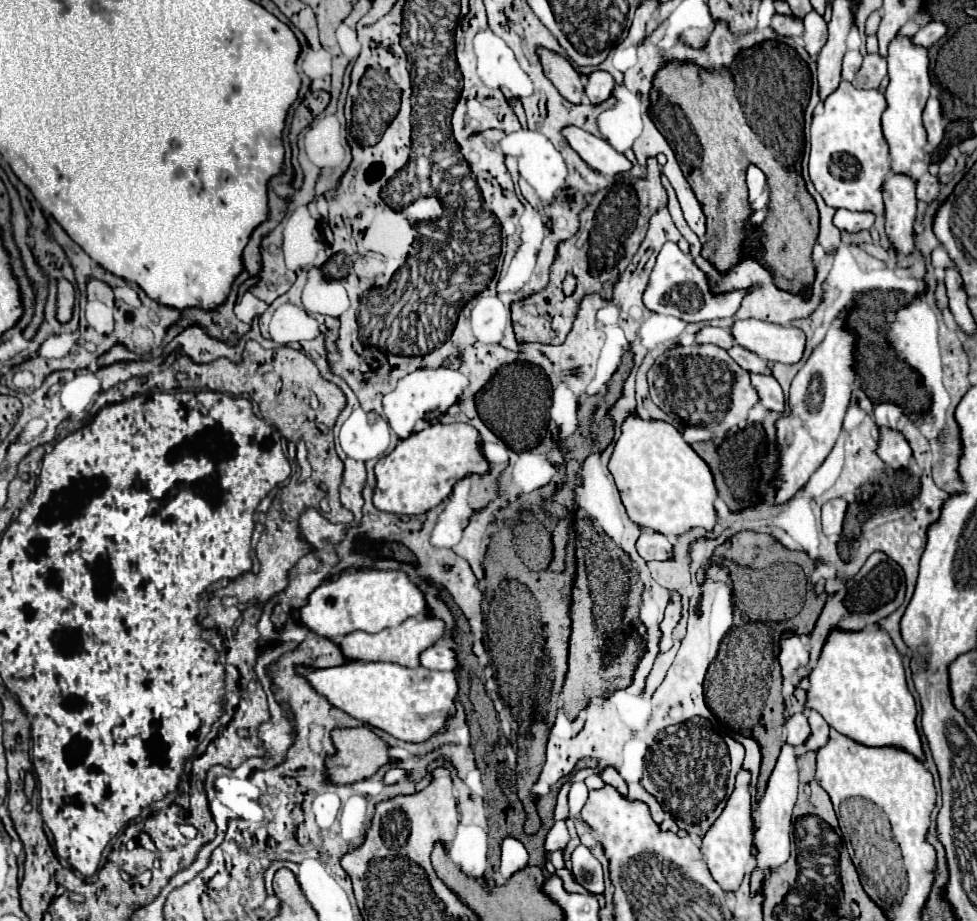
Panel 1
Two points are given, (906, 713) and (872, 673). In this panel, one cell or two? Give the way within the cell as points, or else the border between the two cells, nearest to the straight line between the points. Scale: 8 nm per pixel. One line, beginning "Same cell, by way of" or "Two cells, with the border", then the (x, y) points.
Same cell, by way of (896, 691)

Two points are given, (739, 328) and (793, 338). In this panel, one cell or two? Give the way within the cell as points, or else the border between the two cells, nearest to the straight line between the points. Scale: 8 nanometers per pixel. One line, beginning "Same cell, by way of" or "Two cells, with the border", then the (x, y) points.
Same cell, by way of (766, 334)

